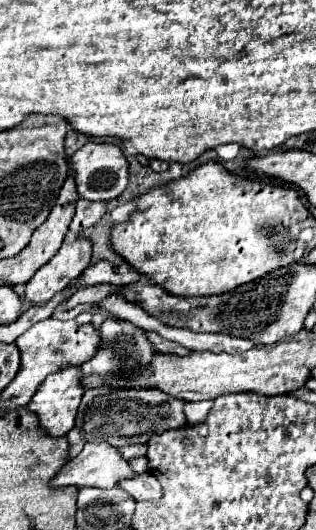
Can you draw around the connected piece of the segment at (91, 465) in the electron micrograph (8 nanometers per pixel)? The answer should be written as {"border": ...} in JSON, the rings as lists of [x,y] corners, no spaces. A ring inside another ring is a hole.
{"border":[[[86,443],[78,457],[70,459],[52,479],[52,487],[100,487],[112,489],[120,479],[132,479],[136,471],[110,443]]]}

